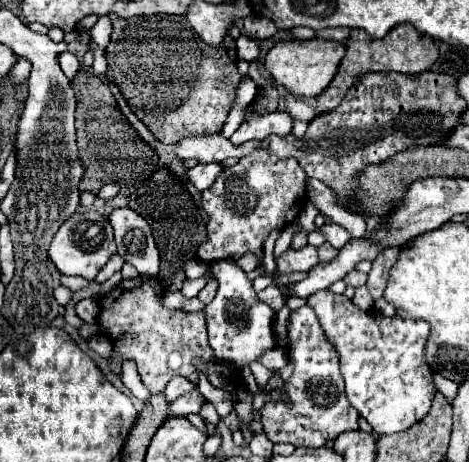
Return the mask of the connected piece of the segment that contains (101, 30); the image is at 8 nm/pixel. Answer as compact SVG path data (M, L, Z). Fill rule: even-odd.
M100 17L96 21L96 25L90 29L92 33L92 41L100 47L106 47L108 45L108 39L110 39L110 33L112 33L112 21L108 17Z

